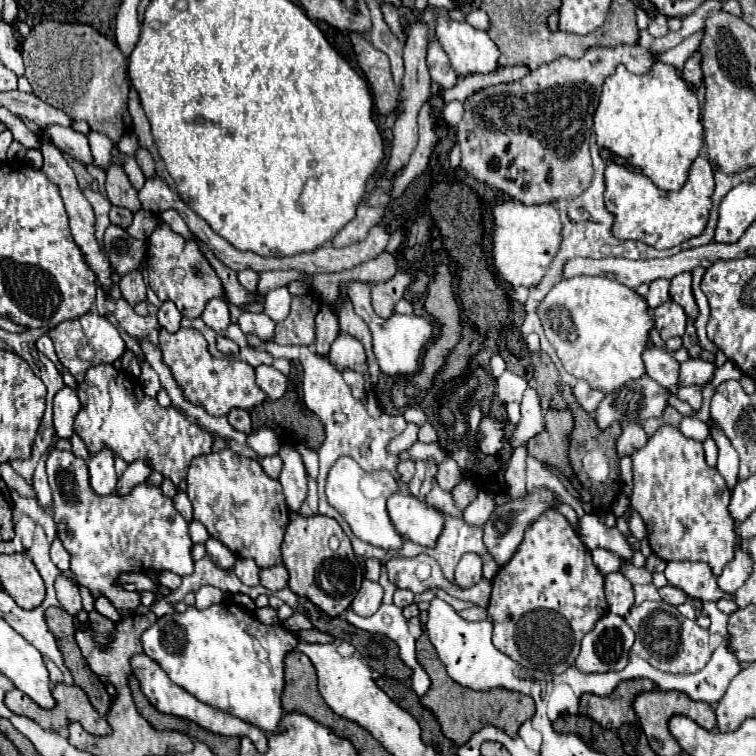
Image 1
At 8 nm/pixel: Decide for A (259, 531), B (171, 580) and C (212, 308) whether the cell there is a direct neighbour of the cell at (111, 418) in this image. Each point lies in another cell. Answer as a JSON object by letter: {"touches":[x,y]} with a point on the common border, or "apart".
{"A":{"touches":[192,460]},"B":"apart","C":"apart"}

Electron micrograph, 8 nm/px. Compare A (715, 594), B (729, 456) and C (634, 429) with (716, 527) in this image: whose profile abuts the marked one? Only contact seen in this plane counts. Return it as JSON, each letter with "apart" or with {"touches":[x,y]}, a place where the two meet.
{"A":{"touches":[695,561]},"B":{"touches":[723,479]},"C":{"touches":[641,447]}}

